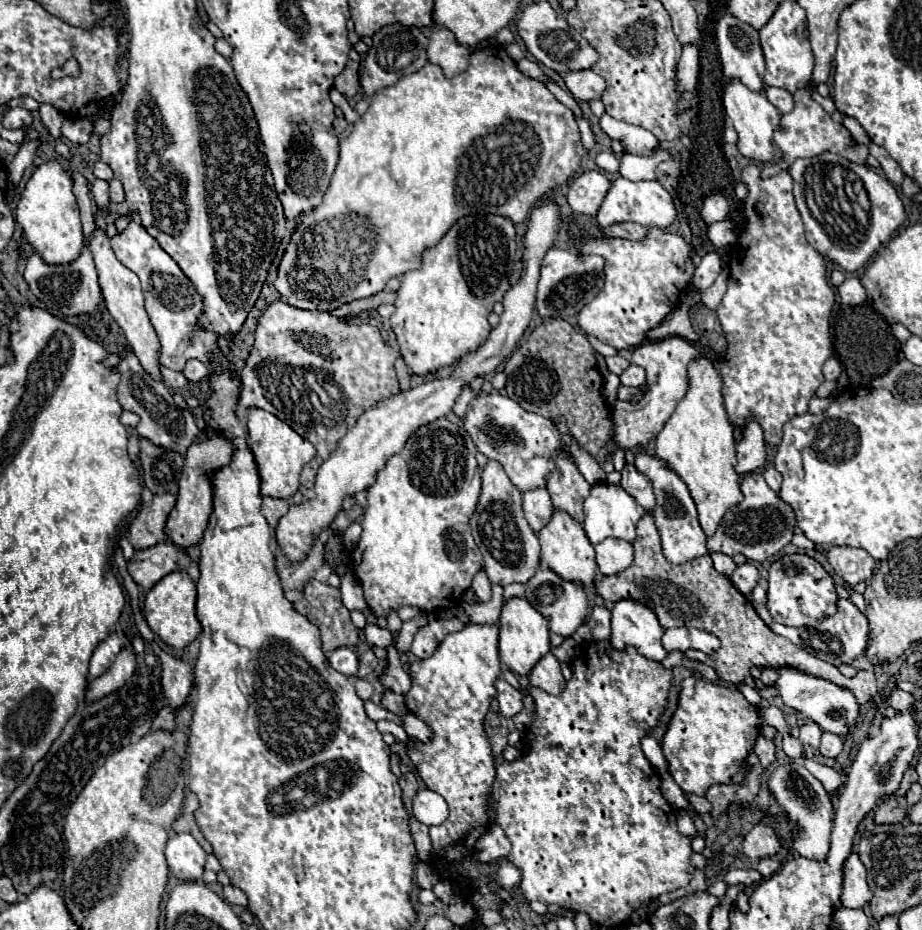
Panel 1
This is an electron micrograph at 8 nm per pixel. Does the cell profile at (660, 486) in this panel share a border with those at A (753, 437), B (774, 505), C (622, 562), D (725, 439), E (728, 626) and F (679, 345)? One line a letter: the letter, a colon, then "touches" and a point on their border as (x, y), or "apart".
A: apart
B: touches (706, 546)
C: apart
D: touches (687, 488)
E: touches (662, 550)
F: touches (640, 448)

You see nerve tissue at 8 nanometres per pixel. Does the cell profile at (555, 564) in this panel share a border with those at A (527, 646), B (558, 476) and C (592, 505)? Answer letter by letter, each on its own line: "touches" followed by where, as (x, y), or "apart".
A: apart
B: touches (569, 516)
C: touches (587, 535)

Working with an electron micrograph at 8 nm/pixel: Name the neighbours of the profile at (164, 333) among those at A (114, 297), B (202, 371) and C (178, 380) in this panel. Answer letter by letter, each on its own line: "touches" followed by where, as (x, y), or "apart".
A: touches (143, 296)
B: touches (196, 359)
C: touches (171, 368)

